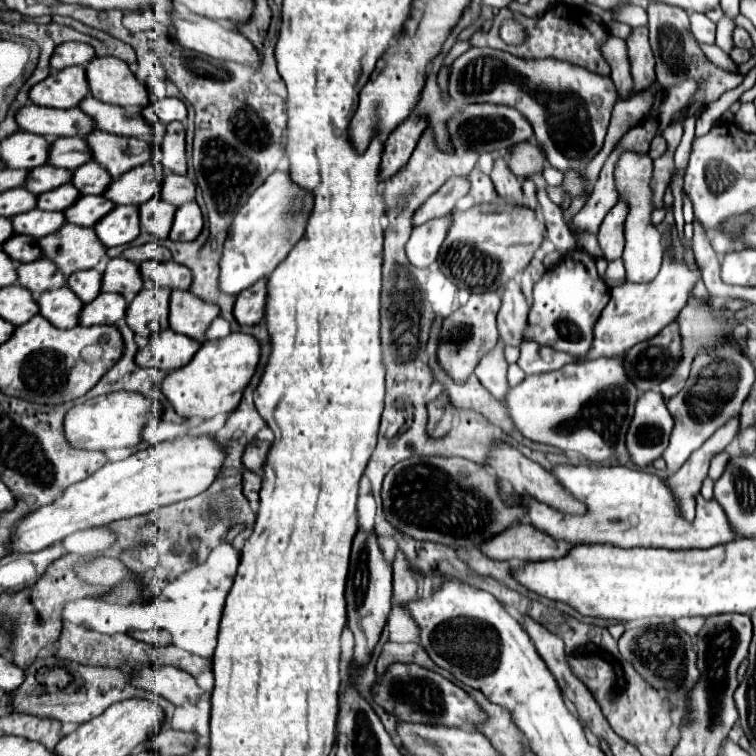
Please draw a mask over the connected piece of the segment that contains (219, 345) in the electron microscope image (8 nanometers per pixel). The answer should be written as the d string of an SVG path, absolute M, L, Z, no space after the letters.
M229 333L223 339L203 343L189 365L165 377L165 381L161 383L161 391L175 407L175 411L187 419L211 419L219 413L231 413L237 409L245 387L255 375L259 359L261 347L253 335Z

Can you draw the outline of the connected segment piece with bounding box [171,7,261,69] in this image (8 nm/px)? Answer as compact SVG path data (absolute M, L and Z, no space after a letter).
M177 7L177 11L171 17L173 17L173 25L175 25L175 41L181 43L185 49L193 49L193 51L199 51L199 53L205 53L209 57L223 59L223 61L243 63L243 65L249 65L253 69L261 67L261 55L255 49L255 45L240 33L237 28L239 23L213 21L213 19L201 17L185 7Z

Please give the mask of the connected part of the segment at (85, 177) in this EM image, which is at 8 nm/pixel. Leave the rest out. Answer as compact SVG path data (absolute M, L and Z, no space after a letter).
M97 161L85 163L85 167L79 167L73 171L73 185L83 193L83 195L103 195L107 187L111 185L113 177L105 167L101 167Z

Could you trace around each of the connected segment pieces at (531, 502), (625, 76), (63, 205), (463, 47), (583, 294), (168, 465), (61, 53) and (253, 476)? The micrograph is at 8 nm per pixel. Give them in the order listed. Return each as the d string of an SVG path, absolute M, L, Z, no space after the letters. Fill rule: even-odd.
M555 465L553 475L561 483L561 487L569 495L573 495L573 499L587 505L587 513L569 515L549 507L547 503L539 503L535 497L519 495L511 489L505 491L501 487L501 499L511 507L525 505L529 523L553 539L567 541L567 543L609 543L623 549L629 549L629 547L707 549L735 539L735 533L729 527L729 521L715 499L705 501L699 495L697 517L693 523L689 523L681 517L679 503L677 499L673 499L673 493L665 485L665 481L653 473L629 469L623 465L617 465L617 467Z
M607 37L609 41L603 43L603 57L611 65L611 79L617 87L617 93L627 99L633 89L633 79L629 71L629 57L627 57L627 45L619 37Z
M67 183L65 187L59 187L57 191L47 191L45 195L39 195L37 207L43 211L65 211L79 199L79 195L81 193L71 183Z
M467 40L457 42L450 50L449 54L445 58L444 65L451 64L457 57L462 55L470 48L470 44Z
M575 253L565 255L559 267L549 269L533 287L533 305L529 311L525 339L535 339L555 351L583 359L593 347L593 327L609 303L609 287L599 277L595 267L579 263L575 257Z
M183 435L173 441L157 443L149 449L141 449L135 455L107 463L81 483L75 483L49 507L41 507L17 525L11 551L41 551L53 543L59 543L75 531L97 527L101 523L113 523L143 513L151 513L163 505L171 505L199 495L209 487L225 461L225 447L217 443L213 435Z
M63 43L57 47L51 59L51 71L63 71L65 67L85 67L95 57L95 49L87 43Z
M245 471L243 475L243 493L245 497L251 501L251 503L257 503L259 501L259 489L261 489L261 475L259 473L251 473L251 471Z

